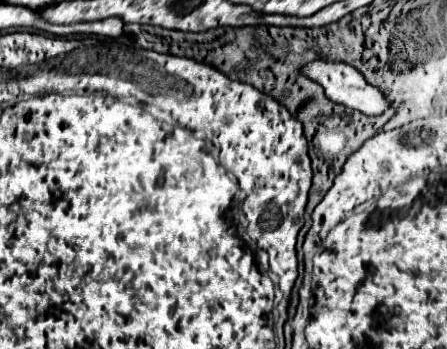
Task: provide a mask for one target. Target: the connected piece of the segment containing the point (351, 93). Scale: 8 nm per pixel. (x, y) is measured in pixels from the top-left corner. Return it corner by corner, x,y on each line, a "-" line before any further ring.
316,60
304,68
304,74
310,80
320,82
332,102
364,112
366,116
380,116
390,106
380,88
370,86
364,76
350,64

